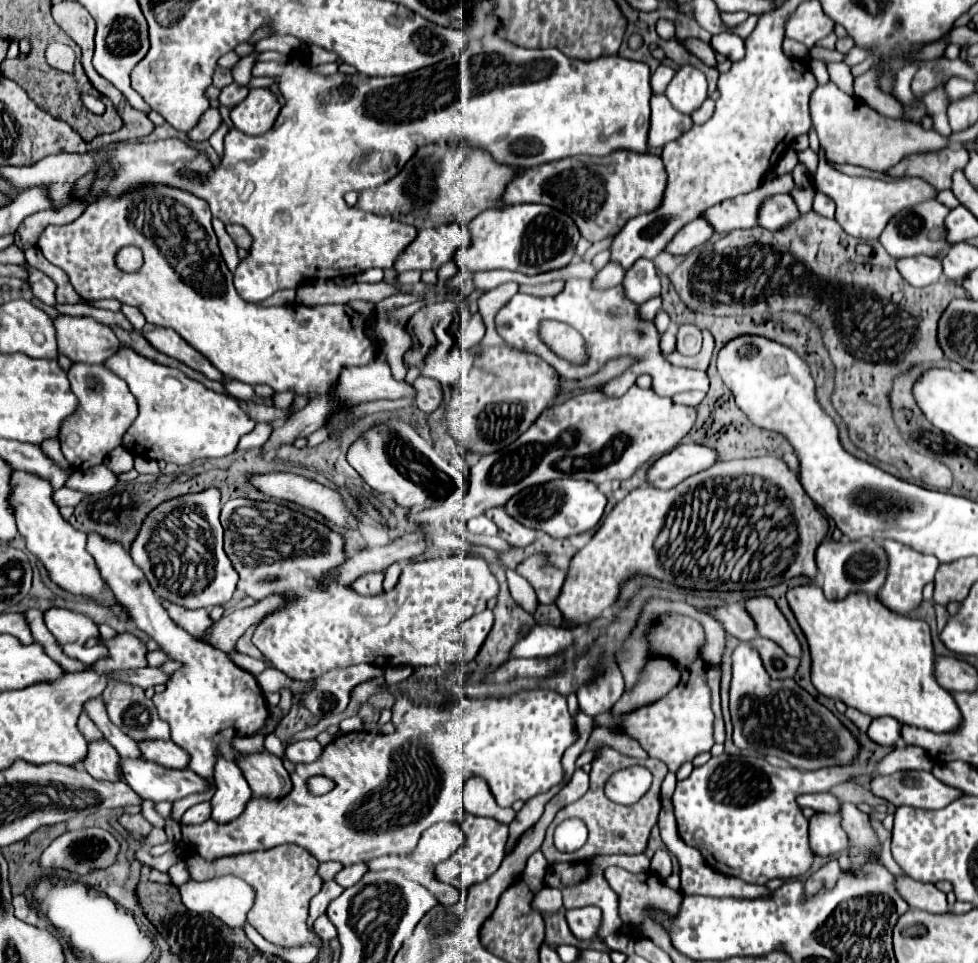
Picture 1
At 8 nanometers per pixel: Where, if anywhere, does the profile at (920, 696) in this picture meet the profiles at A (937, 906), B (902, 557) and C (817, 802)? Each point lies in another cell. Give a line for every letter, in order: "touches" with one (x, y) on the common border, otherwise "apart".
A: apart
B: touches (890, 608)
C: apart

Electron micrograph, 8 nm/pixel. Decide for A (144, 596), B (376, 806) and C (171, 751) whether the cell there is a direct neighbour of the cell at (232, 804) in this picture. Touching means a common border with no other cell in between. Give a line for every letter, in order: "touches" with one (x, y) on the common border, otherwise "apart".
A: touches (216, 760)
B: touches (231, 819)
C: apart

